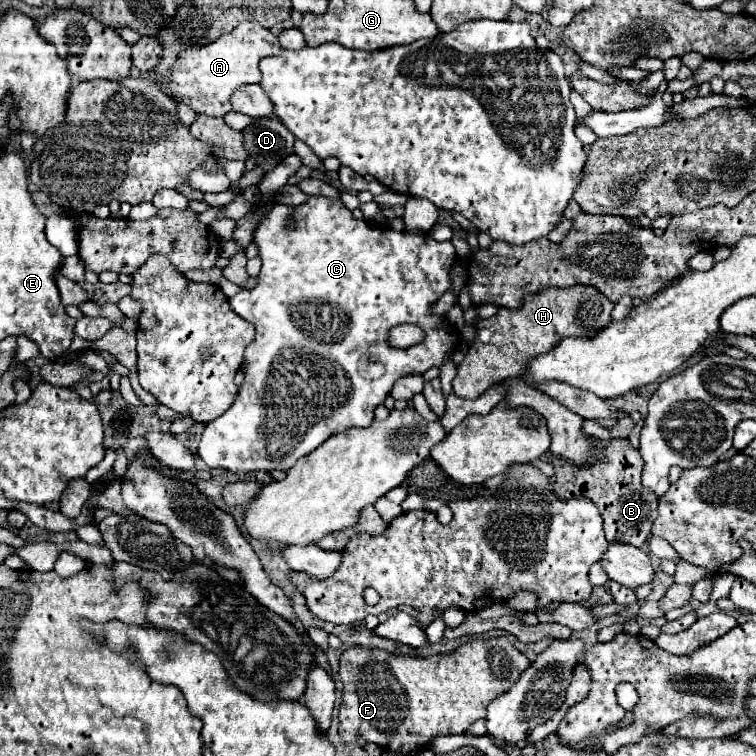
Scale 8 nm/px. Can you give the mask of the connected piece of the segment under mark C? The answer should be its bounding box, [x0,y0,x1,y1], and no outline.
[197,195,460,473]

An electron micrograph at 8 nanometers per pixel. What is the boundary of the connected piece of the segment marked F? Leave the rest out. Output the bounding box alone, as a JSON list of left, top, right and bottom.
[339,637,529,753]

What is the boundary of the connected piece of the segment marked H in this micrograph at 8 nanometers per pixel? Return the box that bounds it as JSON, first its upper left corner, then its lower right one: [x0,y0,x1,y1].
[452,285,615,399]

